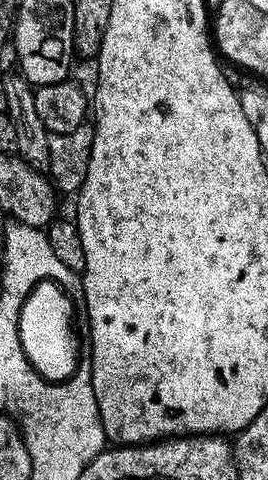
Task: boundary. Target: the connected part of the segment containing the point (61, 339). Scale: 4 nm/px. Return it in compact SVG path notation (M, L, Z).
M42 280L35 285L30 295L24 298L22 311L17 314L17 337L22 343L23 353L32 369L38 371L40 377L47 381L54 383L67 381L76 371L79 358L74 337L74 312L76 307L72 304L72 299L52 280Z

